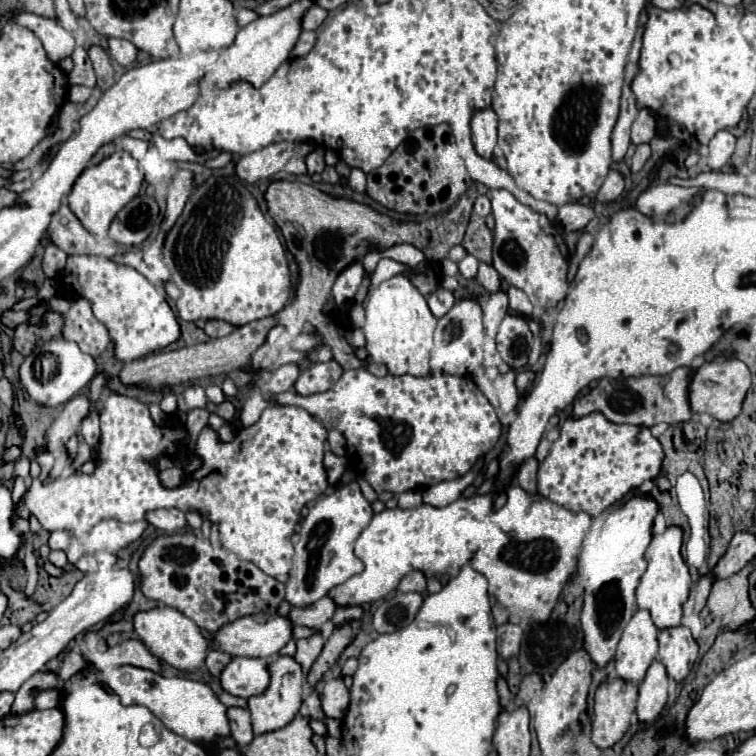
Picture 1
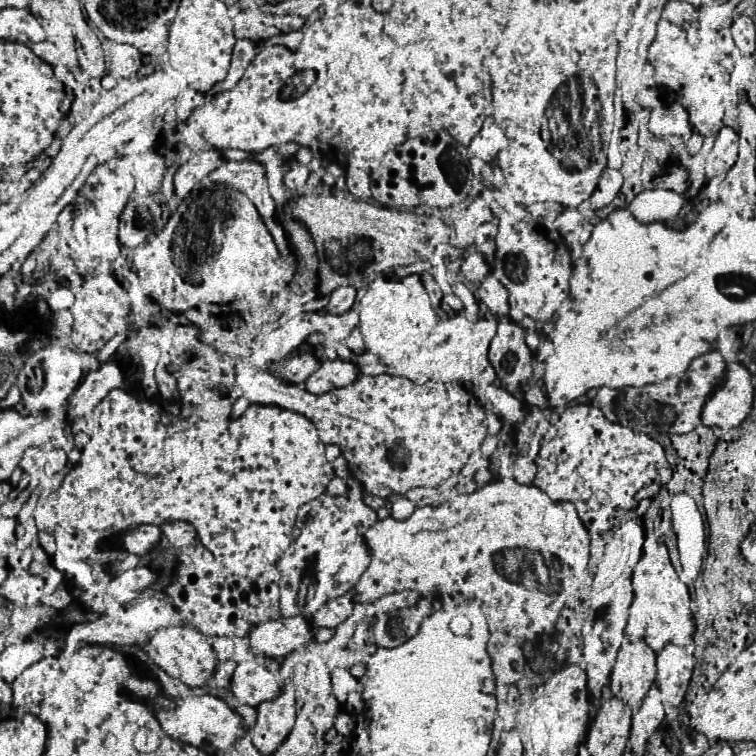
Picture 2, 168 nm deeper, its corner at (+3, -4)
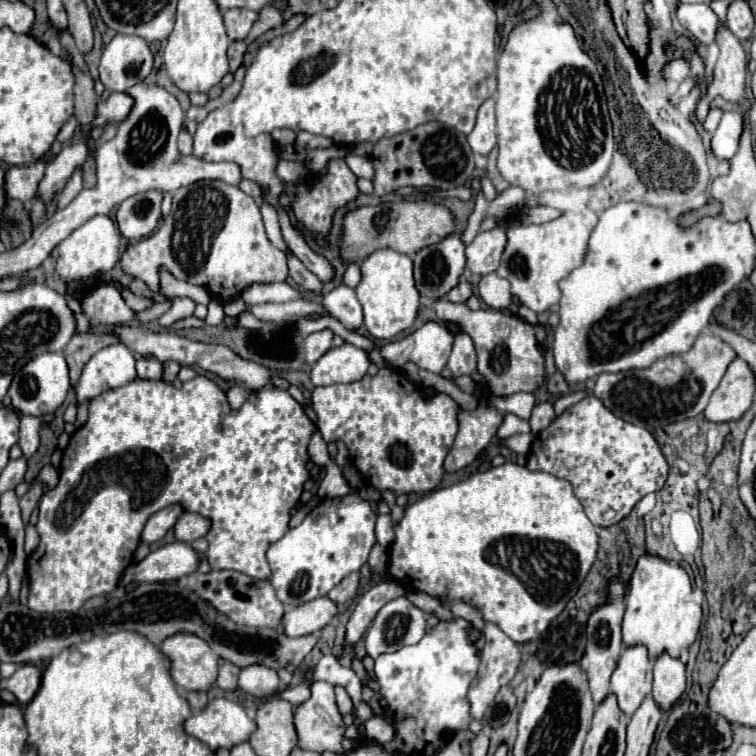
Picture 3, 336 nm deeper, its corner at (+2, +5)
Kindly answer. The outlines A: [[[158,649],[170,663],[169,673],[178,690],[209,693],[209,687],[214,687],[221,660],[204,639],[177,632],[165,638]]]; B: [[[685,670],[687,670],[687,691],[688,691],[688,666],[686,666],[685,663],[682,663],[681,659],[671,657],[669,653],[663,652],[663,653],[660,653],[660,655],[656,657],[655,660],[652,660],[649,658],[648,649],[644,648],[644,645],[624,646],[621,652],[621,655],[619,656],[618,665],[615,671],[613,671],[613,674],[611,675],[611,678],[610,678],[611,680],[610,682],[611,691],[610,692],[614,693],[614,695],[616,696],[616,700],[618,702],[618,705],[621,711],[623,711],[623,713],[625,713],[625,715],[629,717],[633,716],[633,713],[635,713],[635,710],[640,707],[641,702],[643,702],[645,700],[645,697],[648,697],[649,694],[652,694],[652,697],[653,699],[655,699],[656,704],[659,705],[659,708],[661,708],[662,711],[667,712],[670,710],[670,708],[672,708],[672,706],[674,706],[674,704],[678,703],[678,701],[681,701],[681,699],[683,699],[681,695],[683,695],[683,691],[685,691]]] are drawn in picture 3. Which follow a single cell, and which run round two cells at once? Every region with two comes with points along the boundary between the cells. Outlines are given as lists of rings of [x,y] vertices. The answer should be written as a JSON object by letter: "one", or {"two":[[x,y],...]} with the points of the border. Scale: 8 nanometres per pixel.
{"A":"one","B":{"two":[[654,660],[651,680],[652,693]]}}

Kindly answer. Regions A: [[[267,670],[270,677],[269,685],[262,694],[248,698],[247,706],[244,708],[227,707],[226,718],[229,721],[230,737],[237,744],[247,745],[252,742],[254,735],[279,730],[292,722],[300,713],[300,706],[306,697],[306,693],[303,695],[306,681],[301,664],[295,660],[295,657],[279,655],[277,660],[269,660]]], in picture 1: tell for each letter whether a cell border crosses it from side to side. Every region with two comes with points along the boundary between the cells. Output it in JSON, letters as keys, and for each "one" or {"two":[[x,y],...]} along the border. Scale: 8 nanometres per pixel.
{"A":{"two":[[246,706],[250,720],[254,734]]}}

